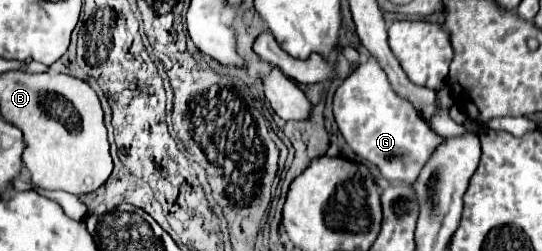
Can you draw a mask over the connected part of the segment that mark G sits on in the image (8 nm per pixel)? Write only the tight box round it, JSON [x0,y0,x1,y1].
[334,57,442,183]

